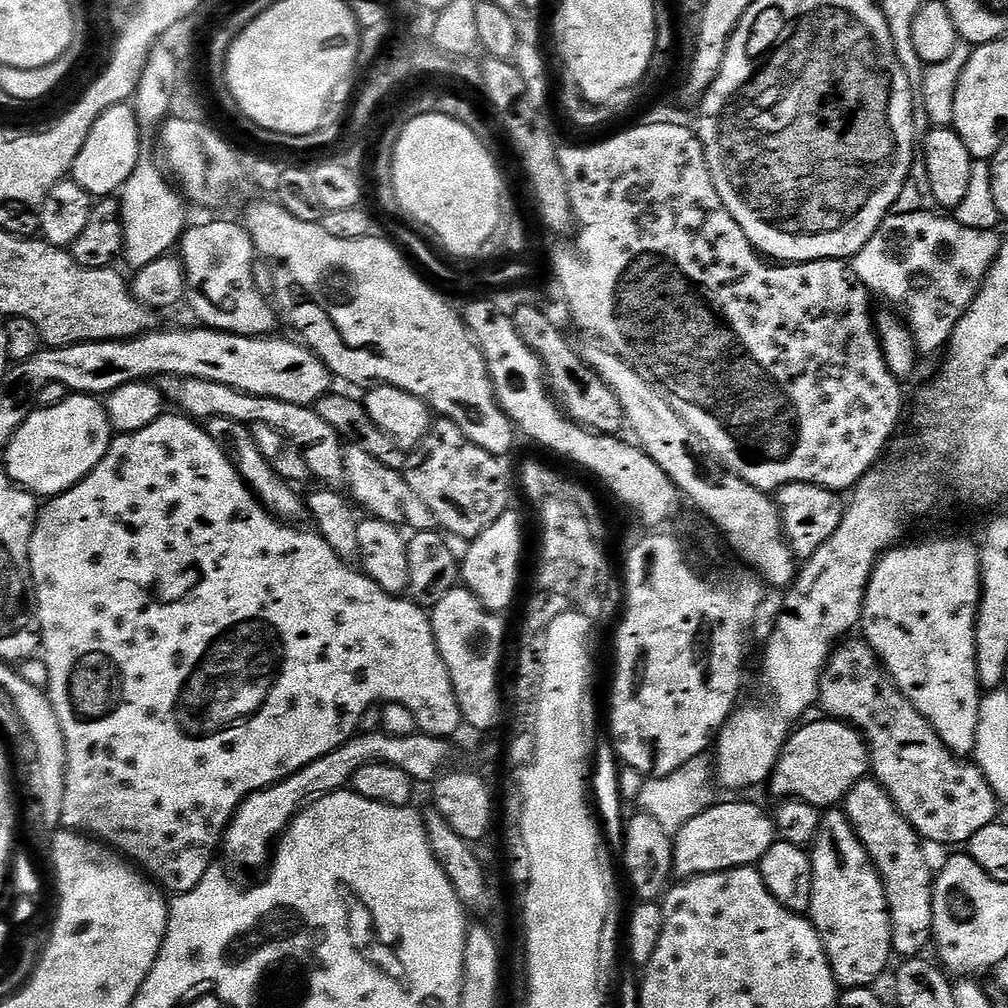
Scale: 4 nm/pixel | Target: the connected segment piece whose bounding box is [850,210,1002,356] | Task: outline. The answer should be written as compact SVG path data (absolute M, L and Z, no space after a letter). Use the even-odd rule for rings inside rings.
M935 211L900 212L889 214L880 223L880 229L872 235L870 242L862 246L857 256L851 257L852 269L862 278L869 292L877 297L885 296L891 307L906 321L916 343L917 353L932 356L936 351L947 349L948 340L954 334L954 326L966 314L974 302L1000 252L1002 237L999 231L972 229L964 226L955 218L947 220Z

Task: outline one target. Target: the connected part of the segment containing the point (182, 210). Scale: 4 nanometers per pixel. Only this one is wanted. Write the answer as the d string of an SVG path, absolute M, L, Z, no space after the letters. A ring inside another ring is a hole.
M148 158L141 159L118 196L120 218L124 226L122 256L125 261L128 259L136 270L154 262L159 256L169 255L179 245L181 236L190 224L189 205L185 197L179 187L166 175L165 169L161 168Z

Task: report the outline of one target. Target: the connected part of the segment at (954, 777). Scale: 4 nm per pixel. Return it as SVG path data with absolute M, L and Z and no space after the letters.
M863 639L851 640L841 643L828 659L820 679L819 707L824 707L829 717L860 729L860 734L868 741L870 749L871 775L890 794L896 809L909 820L921 841L929 845L967 845L974 834L982 830L982 826L997 823L999 816L996 815L1002 808L1002 802L994 794L990 782L986 782L982 770L975 763L950 752L926 717L900 693L898 686L877 658L876 651Z

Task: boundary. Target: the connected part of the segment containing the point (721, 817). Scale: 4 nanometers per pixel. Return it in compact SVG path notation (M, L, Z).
M713 803L702 814L690 818L674 834L674 872L677 877L691 878L725 872L731 868L759 865L766 850L776 843L776 822L756 804Z

